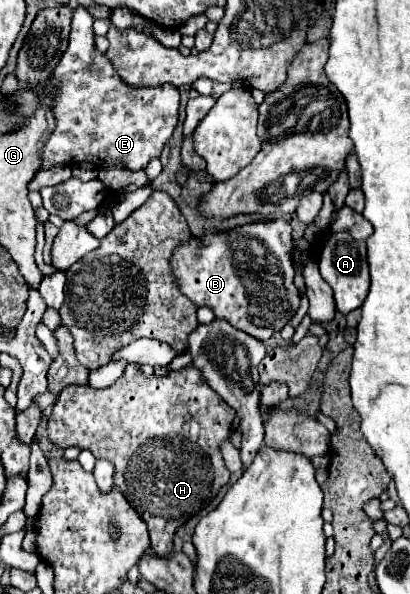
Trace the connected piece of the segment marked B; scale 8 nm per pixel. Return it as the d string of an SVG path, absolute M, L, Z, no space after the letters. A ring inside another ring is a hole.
M276 219L266 223L250 223L244 227L236 227L228 233L220 235L204 235L192 243L184 243L172 255L172 275L180 285L180 291L198 307L210 307L218 317L228 319L236 329L260 339L268 341L274 333L278 333L284 325L290 323L294 313L300 307L300 295L294 287L294 267L292 267L292 229L288 221Z

